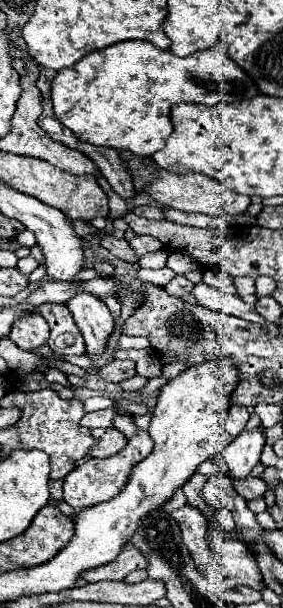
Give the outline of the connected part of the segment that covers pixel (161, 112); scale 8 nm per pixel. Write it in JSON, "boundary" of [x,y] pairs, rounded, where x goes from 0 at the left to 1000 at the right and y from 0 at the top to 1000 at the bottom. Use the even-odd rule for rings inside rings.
{"boundary":[[[428,67],[392,77],[329,84],[272,100],[258,110],[216,113],[180,133],[180,169],[194,192],[265,219],[279,232],[322,238],[371,238],[413,248],[463,248],[491,258],[541,258],[548,248],[583,242],[583,232],[604,222],[597,179],[618,169],[710,169],[710,173],[774,173],[774,169],[830,169],[852,163],[880,163],[915,156],[908,143],[852,110],[837,110],[809,90],[795,90],[795,77],[739,77],[696,84],[668,94],[618,94],[604,84],[569,84],[527,67]]]}

